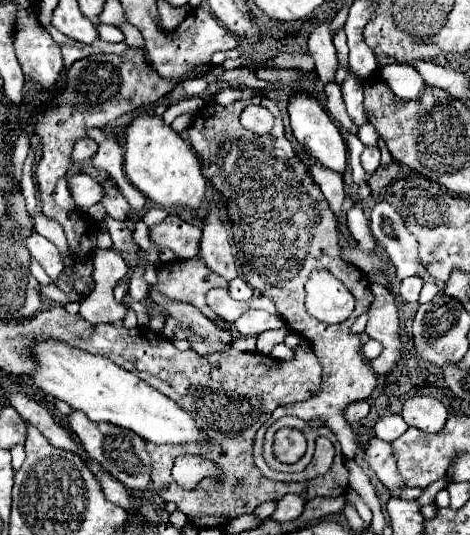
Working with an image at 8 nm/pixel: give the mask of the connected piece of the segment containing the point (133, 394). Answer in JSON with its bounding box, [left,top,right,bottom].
[33,339,209,447]

